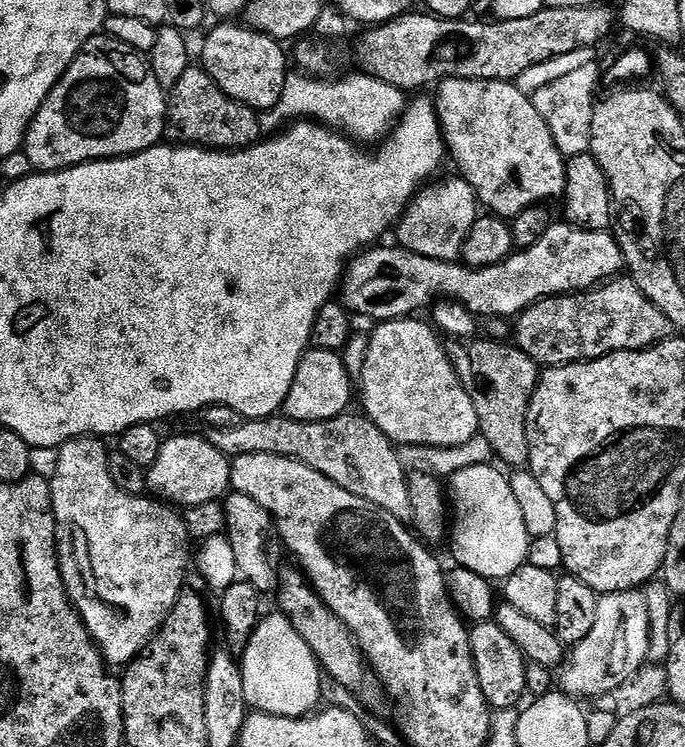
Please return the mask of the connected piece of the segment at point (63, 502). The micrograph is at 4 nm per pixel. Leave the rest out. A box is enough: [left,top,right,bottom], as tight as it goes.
[50,436,190,666]

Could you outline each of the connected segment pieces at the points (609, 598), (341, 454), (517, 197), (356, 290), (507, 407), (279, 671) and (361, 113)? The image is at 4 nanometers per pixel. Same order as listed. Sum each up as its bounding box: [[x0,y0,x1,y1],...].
[[559,590,653,698],[206,414,412,522],[434,78,566,218],[338,222,625,322],[446,339,541,470],[239,614,322,720],[259,74,406,146]]

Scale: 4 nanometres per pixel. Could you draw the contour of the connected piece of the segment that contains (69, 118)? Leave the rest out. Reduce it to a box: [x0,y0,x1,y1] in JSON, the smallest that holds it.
[22,34,167,173]

